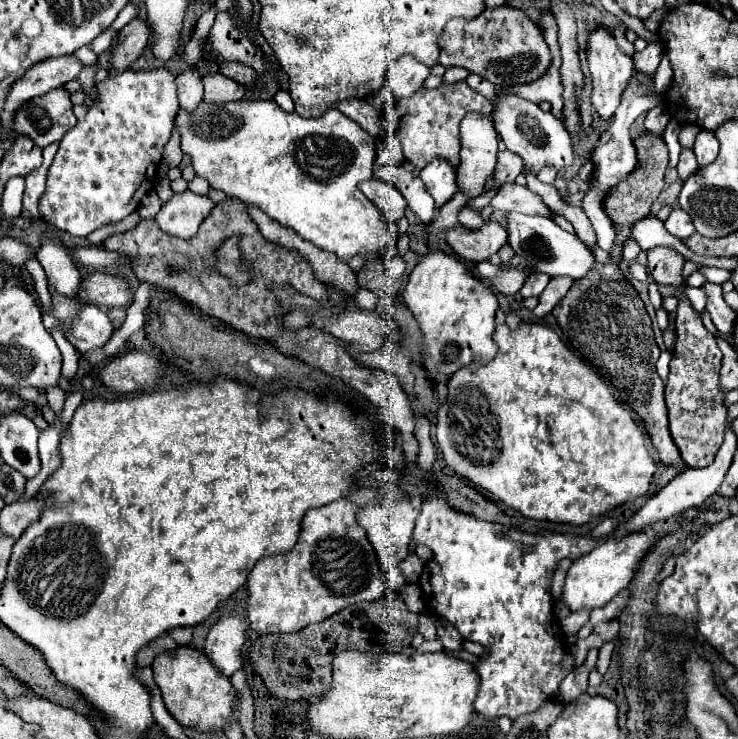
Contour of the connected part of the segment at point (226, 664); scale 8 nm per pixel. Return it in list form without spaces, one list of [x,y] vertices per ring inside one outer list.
[[[231,612],[223,614],[207,634],[205,654],[225,676],[231,676],[243,666],[241,648],[245,644],[247,630],[249,620],[245,620],[245,616],[237,616],[237,612]]]

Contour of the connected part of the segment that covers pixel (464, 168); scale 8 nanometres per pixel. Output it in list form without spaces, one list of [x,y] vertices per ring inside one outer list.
[[[469,112],[461,122],[461,164],[457,170],[459,190],[479,196],[487,176],[497,162],[497,132],[493,132],[493,116],[477,116]]]

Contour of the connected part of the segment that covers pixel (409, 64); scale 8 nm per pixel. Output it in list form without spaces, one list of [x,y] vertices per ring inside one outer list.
[[[401,56],[399,60],[391,62],[387,68],[387,86],[391,88],[391,92],[401,100],[401,98],[409,98],[413,96],[413,92],[417,92],[425,78],[429,76],[429,68],[421,62],[417,62],[413,56]]]

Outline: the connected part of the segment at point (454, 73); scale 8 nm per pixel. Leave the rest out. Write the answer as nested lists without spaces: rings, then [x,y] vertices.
[[[456,66],[450,67],[446,69],[446,72],[443,75],[443,81],[446,84],[454,84],[455,82],[465,80],[465,78],[469,74],[470,72],[464,68],[456,67]]]

